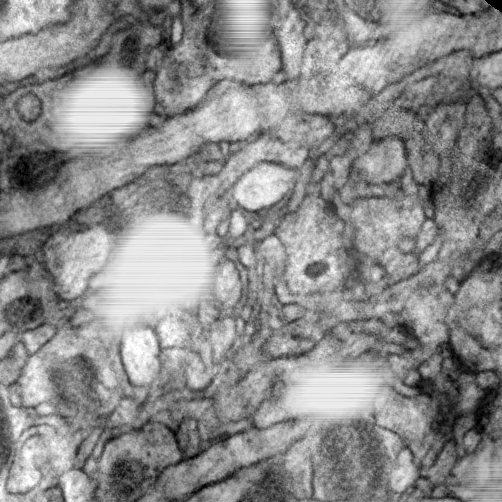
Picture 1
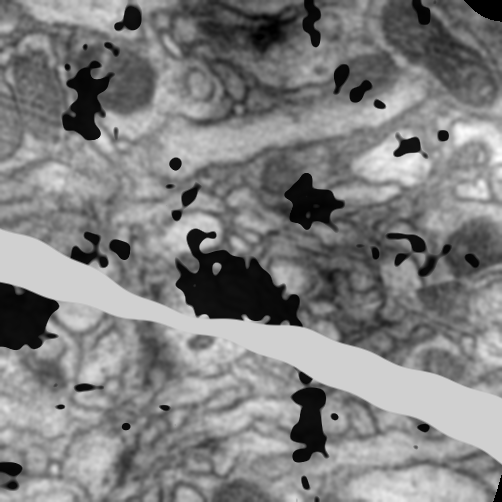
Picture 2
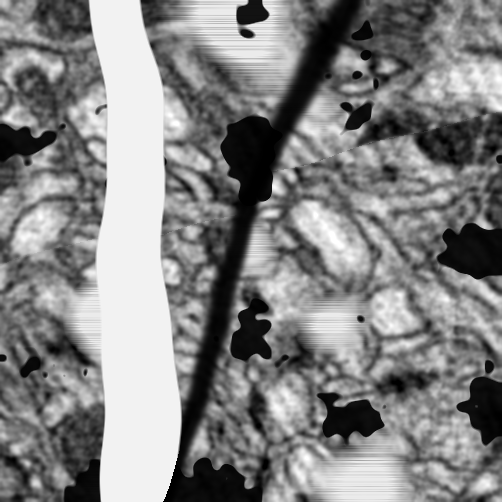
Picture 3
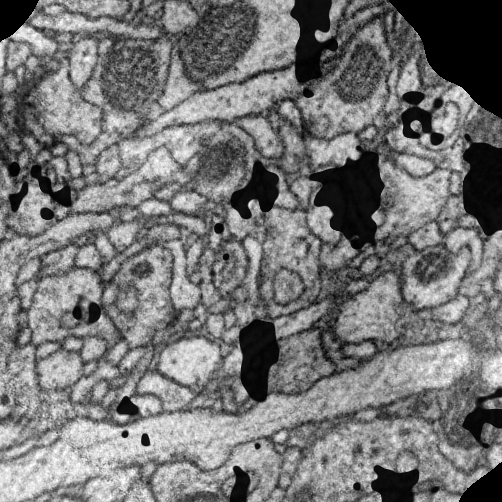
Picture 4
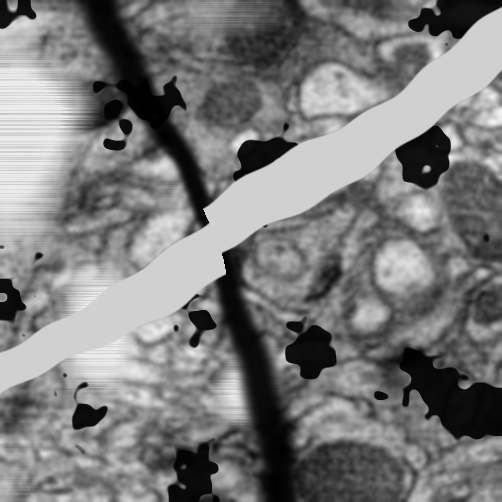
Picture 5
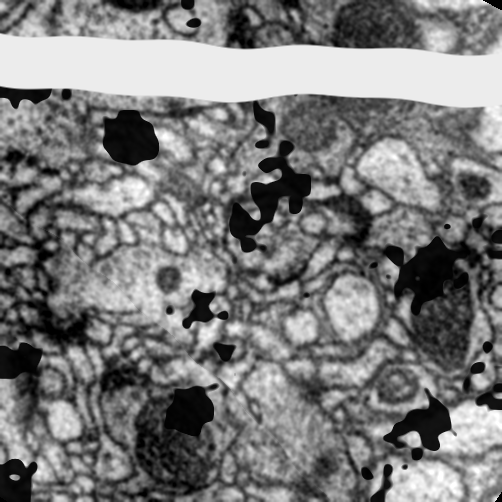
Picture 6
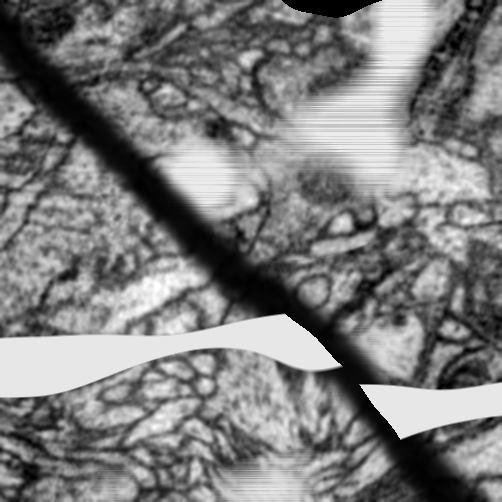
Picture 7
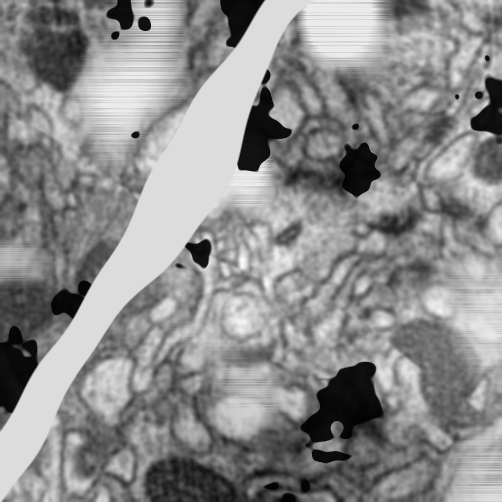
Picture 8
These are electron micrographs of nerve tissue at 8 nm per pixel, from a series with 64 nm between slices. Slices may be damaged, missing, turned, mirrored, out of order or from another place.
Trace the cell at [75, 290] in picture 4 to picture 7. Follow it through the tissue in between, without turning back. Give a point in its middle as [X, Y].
[204, 364]

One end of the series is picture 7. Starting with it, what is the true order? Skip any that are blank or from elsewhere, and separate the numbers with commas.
7, 6, 5, 8, 3, 2, 1, 4

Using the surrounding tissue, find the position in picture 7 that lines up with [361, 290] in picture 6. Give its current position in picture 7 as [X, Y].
[394, 323]

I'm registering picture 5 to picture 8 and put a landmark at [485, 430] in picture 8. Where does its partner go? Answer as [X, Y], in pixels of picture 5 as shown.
[406, 501]

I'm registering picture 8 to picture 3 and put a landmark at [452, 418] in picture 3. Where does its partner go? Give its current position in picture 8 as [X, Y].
[392, 46]

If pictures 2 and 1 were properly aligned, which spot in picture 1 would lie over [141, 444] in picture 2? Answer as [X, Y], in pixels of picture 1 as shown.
[382, 328]

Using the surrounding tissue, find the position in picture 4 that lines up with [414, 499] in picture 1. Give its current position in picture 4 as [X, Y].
[72, 30]

